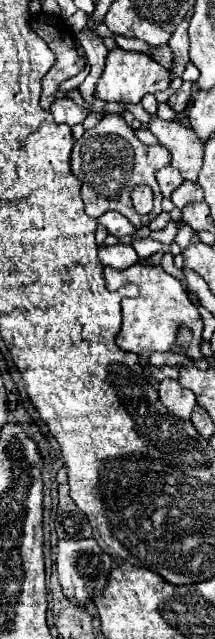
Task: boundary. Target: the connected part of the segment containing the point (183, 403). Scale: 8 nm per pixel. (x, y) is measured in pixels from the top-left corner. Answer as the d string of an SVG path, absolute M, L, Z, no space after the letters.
M164 379L158 387L158 393L166 409L182 419L190 419L192 407L196 407L196 397L192 391L184 389L176 379Z

